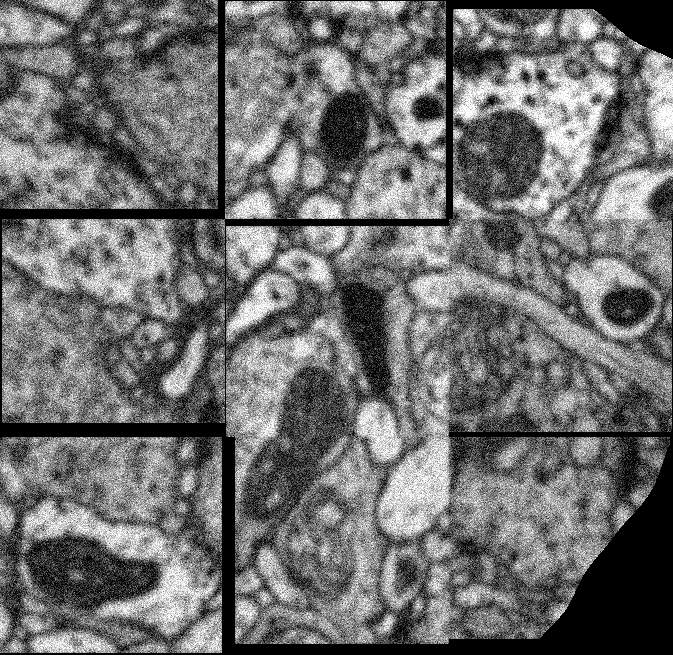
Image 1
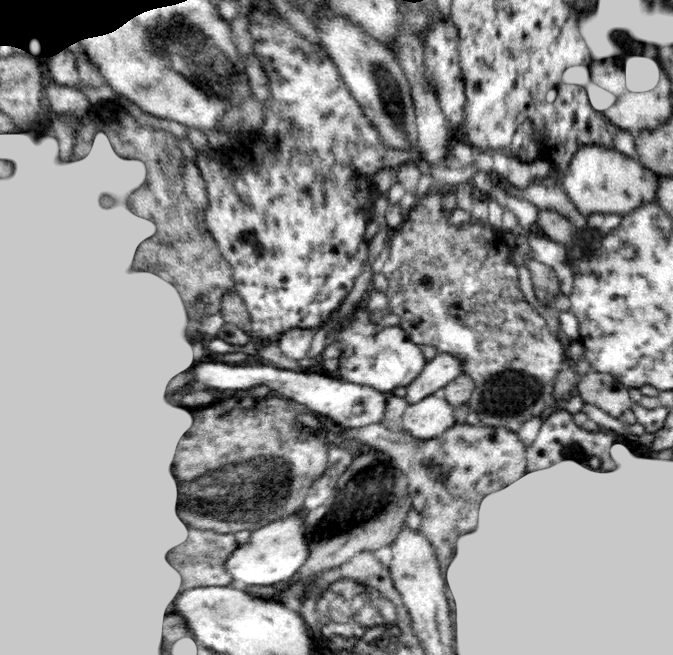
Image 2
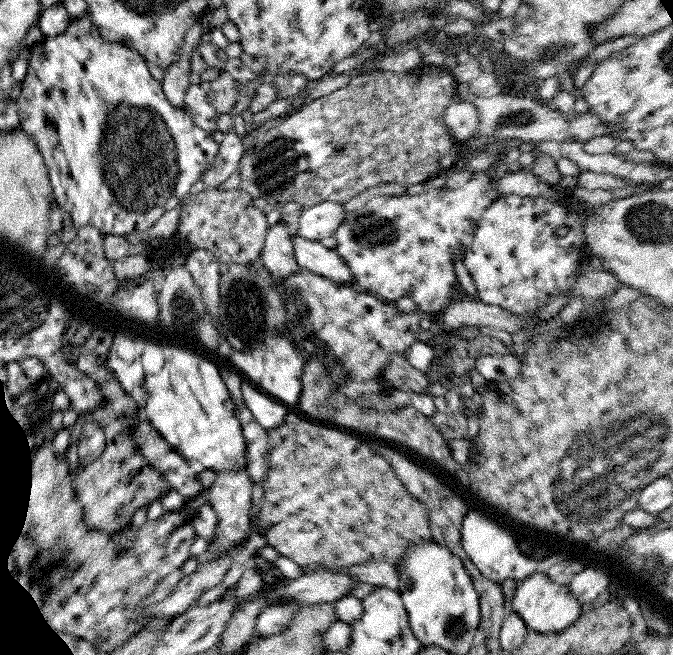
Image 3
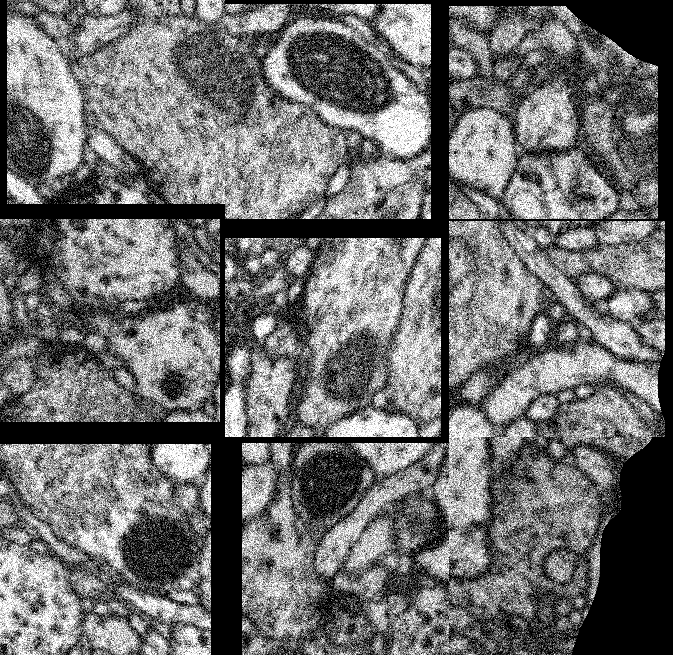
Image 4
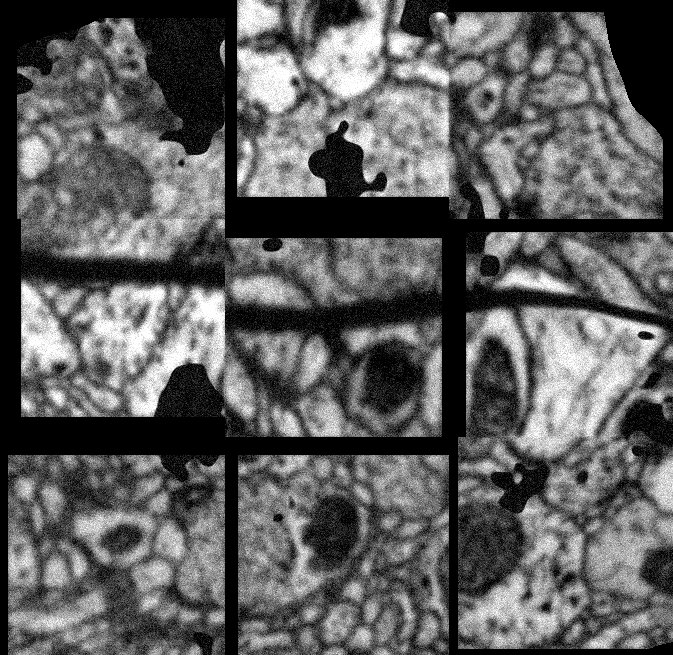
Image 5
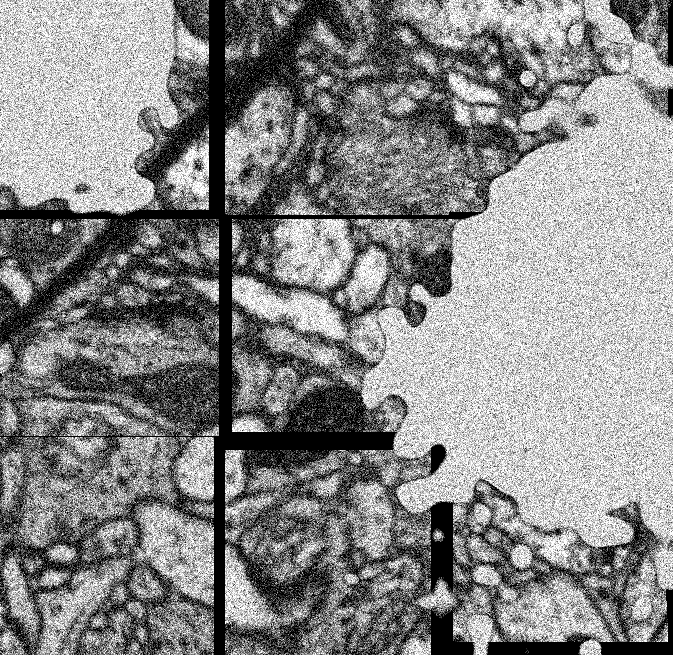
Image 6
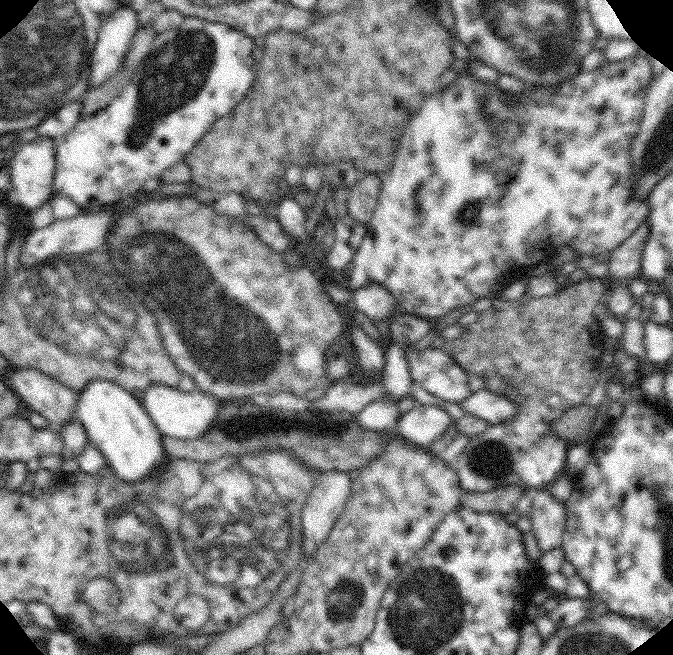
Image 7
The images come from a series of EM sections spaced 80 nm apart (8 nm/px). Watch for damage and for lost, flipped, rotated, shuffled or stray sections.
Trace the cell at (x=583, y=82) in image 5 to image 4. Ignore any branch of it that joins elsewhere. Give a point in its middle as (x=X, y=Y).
(x=619, y=339)

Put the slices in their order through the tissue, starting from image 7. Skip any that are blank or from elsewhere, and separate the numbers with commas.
7, 1, 2, 6, 4, 3, 5

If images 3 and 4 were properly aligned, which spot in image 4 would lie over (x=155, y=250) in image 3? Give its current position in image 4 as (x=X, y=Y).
(x=334, y=622)

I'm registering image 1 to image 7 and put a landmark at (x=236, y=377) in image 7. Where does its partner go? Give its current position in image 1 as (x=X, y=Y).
(x=339, y=403)

